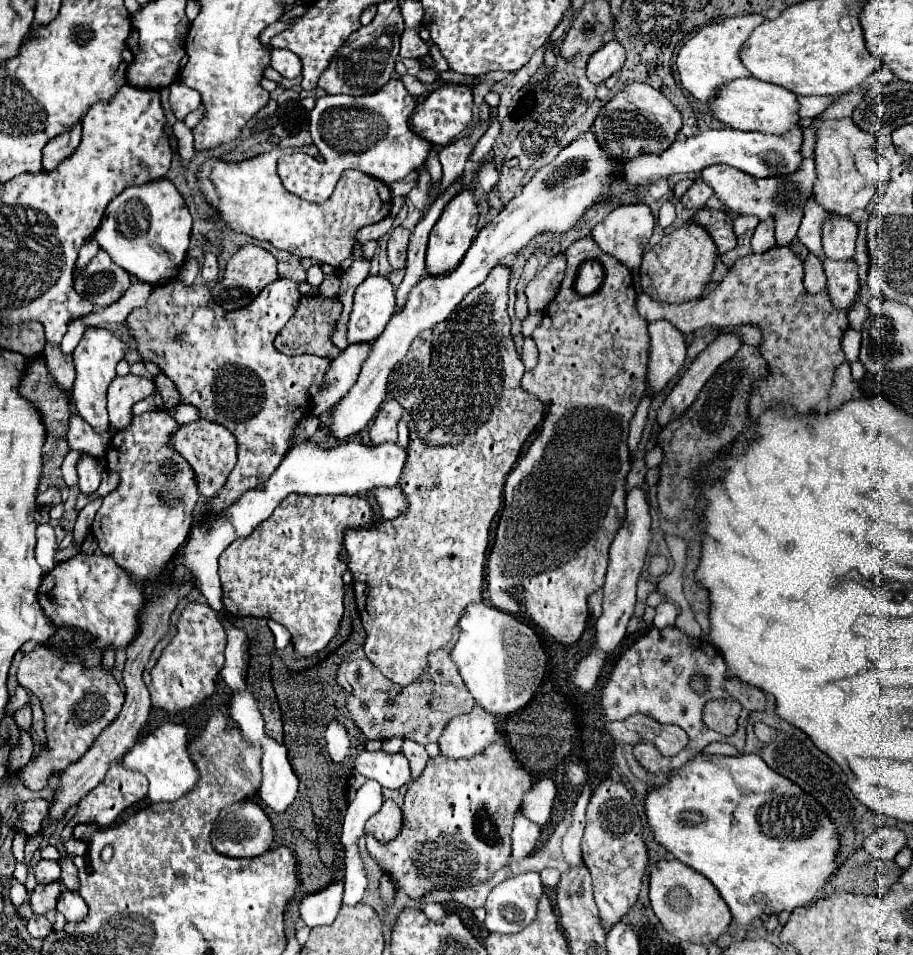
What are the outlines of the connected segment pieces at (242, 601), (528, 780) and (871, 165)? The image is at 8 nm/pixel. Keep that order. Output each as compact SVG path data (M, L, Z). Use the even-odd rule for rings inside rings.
M287 496L287 500L283 500L283 504L279 504L279 508L275 508L275 512L255 528L255 532L251 532L249 538L243 540L235 540L219 558L219 576L221 576L221 584L223 584L223 606L227 612L231 612L233 616L257 616L257 618L269 618L275 620L279 624L283 624L285 628L289 628L291 634L291 644L295 651L304 656L309 657L322 651L332 640L333 636L339 630L339 622L343 618L343 572L347 570L347 564L343 562L343 534L347 528L359 528L369 524L373 518L373 506L365 496Z
M501 742L491 744L471 760L451 760L441 754L429 758L419 778L409 782L403 802L403 828L399 836L389 842L379 842L375 836L367 834L367 852L381 866L381 870L391 876L395 886L413 900L419 900L433 890L483 884L509 862L513 820L521 810L523 796L533 788L533 784L533 774L521 766L521 762L515 760L513 750Z
M851 118L827 120L819 124L819 136L815 146L815 202L833 216L853 216L857 210L865 210L873 194L889 180L889 162L877 152L875 136L859 130Z

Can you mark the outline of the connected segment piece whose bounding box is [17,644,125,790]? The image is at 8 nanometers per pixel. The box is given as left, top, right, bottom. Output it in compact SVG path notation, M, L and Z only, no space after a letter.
M37 644L37 648L19 664L17 670L19 684L29 688L43 706L45 712L45 732L47 732L47 748L29 764L21 768L21 780L31 790L41 790L47 784L51 772L65 770L75 764L97 740L97 736L119 716L125 694L117 686L115 678L97 668L83 668L81 658L69 656L63 658L55 650L45 644Z

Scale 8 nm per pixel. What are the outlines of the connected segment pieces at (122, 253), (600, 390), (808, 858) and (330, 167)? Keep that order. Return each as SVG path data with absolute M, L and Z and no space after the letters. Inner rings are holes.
M167 178L125 188L109 202L101 226L95 232L95 240L115 264L125 268L137 280L151 284L167 282L177 276L189 248L189 238L191 214L185 198Z
M581 238L577 242L573 242L567 250L565 250L565 258L567 258L567 270L565 270L565 278L561 282L561 288L555 296L555 300L549 304L541 326L533 332L533 340L539 348L539 364L523 374L521 386L527 394L535 396L537 400L541 400L547 406L547 414L545 420L541 424L541 434L537 434L537 438L533 440L533 444L529 446L529 450L519 458L517 466L509 472L507 482L505 482L505 506L499 518L499 526L497 526L497 538L495 544L491 548L491 556L487 560L485 580L487 588L489 588L489 598L493 602L495 608L505 610L509 614L517 614L523 612L527 614L527 618L539 626L545 634L553 636L557 642L561 644L575 644L585 626L587 626L587 618L589 618L589 610L587 610L587 598L589 594L593 594L597 588L601 588L605 584L605 574L607 574L607 558L609 558L609 546L619 530L619 526L623 524L625 518L625 478L631 470L631 458L629 458L629 448L627 448L627 436L629 436L629 420L635 414L635 408L639 406L639 400L645 392L645 372L647 372L647 348L649 348L649 334L647 334L647 322L641 320L641 316L635 310L635 290L631 284L631 274L629 268L621 264L619 260L599 252L599 246L591 240L591 238ZM575 252L593 252L593 258L589 260L599 260L605 268L605 280L603 286L591 294L591 296L581 296L577 294L573 282L577 276L577 268L575 268Z
M757 754L695 756L683 764L681 772L675 772L667 784L649 792L645 812L655 840L673 852L677 860L713 882L727 902L737 928L751 924L761 914L771 916L813 906L839 872L837 858L841 838L837 824L809 792L773 772Z
M391 80L387 88L381 88L381 92L371 96L319 96L315 108L309 116L309 128L313 144L317 144L321 156L325 162L319 162L319 170L313 174L319 174L319 180L285 180L285 174L281 172L285 188L299 198L305 198L309 202L325 202L337 180L339 174L347 168L363 170L375 178L381 178L385 184L393 184L403 180L409 172L419 170L427 158L429 142L415 136L409 126L409 112L415 108L415 96L411 96L401 80Z

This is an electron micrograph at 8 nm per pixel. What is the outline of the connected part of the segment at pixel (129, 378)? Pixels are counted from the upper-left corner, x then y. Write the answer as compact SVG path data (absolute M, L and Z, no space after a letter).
M127 374L115 376L109 384L107 392L107 408L109 408L109 422L113 428L121 430L131 424L131 406L155 392L155 382L143 376Z

